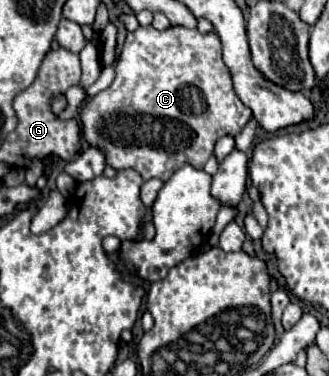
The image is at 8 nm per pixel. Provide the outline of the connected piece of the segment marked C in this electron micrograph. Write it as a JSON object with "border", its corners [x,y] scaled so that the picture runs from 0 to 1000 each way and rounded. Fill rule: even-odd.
{"border":[[[426,69],[413,85],[395,85],[353,170],[347,218],[280,255],[243,293],[249,362],[267,383],[316,404],[328,441],[353,452],[401,447],[438,479],[486,473],[498,484],[559,436],[584,436],[608,452],[644,415],[657,372],[675,362],[717,362],[760,314],[766,298],[729,271],[705,223],[705,191],[675,160],[669,96],[650,80],[614,90],[596,74],[578,80],[559,69],[523,69],[498,85],[462,69]],[[359,309],[456,309],[456,330],[316,330]]]}

